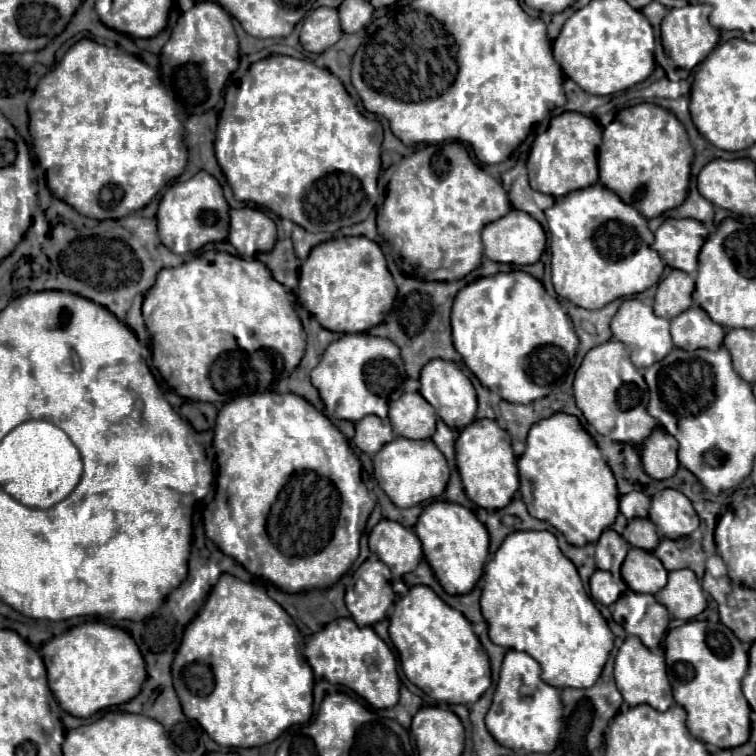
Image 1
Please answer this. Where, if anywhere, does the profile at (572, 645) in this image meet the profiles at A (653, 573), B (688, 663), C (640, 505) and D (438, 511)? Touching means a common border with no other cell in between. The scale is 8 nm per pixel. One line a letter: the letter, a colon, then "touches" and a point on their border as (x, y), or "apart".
A: apart
B: apart
C: apart
D: touches (484, 568)

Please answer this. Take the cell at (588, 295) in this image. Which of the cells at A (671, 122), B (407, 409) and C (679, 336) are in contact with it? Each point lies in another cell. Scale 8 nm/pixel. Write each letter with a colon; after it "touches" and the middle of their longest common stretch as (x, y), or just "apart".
A: touches (624, 200)
B: apart
C: apart

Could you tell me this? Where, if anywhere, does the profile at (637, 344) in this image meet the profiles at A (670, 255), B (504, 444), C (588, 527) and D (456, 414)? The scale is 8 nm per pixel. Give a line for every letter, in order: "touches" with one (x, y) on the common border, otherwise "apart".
A: apart
B: apart
C: apart
D: apart

